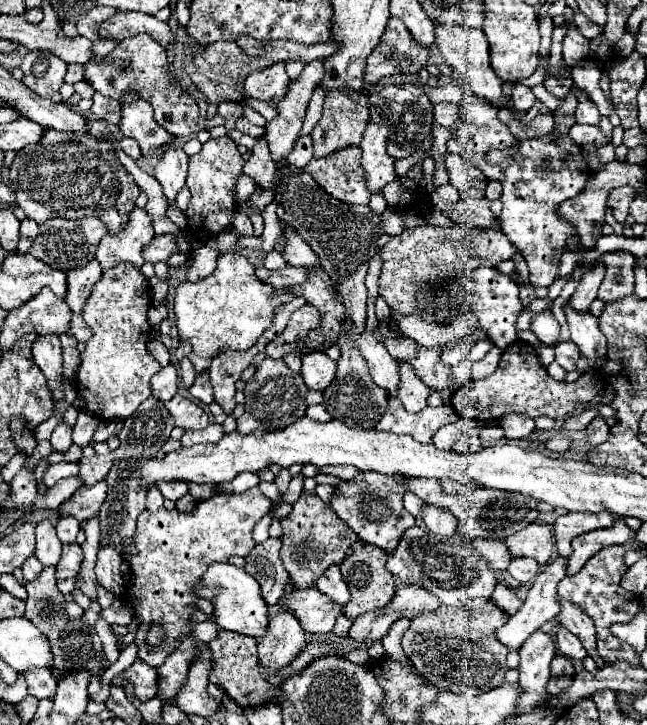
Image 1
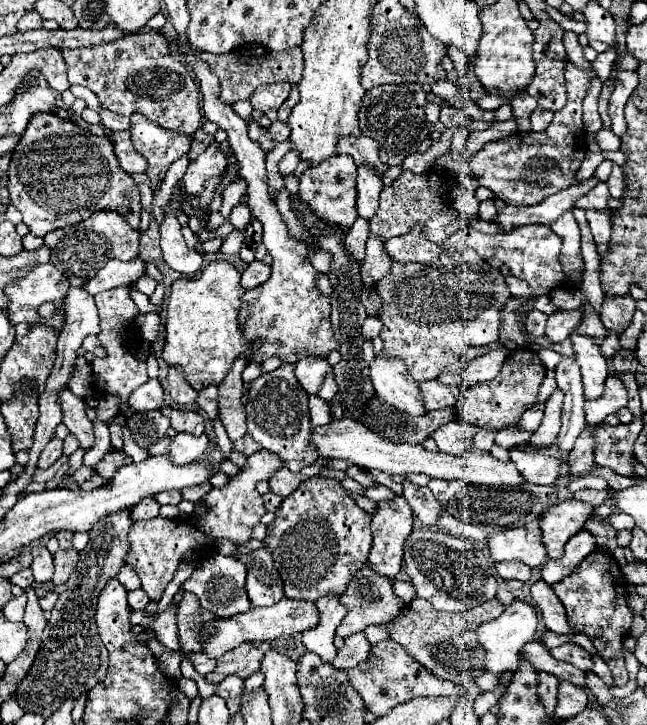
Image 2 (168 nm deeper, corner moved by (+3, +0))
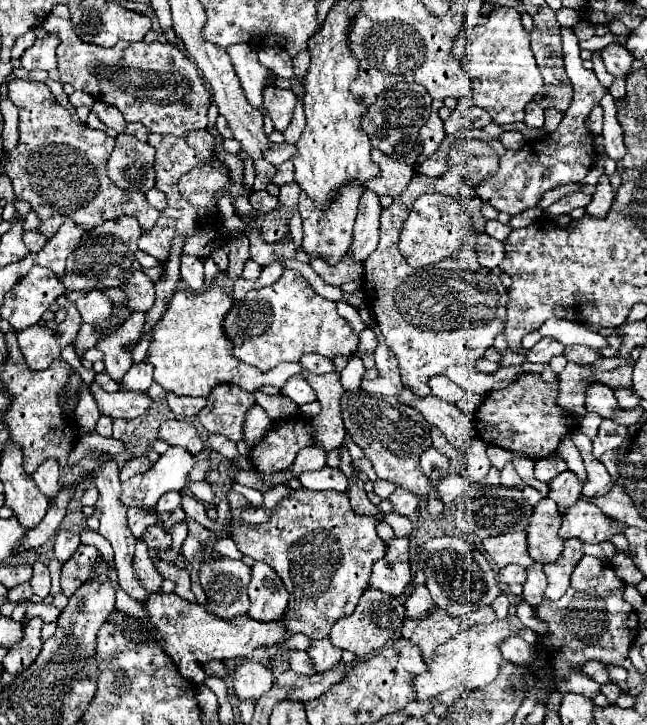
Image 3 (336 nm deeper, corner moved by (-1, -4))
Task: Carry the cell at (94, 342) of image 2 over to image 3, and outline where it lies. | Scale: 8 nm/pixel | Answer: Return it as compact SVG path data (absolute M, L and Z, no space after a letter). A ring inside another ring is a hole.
M133 312L113 334L107 338L101 338L95 348L103 352L105 372L119 382L123 374L133 364L133 344L141 338L145 328L145 314Z

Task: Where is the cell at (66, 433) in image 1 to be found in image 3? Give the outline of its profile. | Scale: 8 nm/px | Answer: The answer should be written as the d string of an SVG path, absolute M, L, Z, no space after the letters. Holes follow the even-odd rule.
M47 458L33 474L35 484L39 486L39 490L49 496L51 500L57 496L57 492L61 490L59 486L59 462L53 458Z

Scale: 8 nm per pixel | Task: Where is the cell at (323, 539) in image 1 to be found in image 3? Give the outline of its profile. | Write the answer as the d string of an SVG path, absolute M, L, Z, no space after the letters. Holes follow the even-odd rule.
M307 488L291 490L289 496L285 496L277 504L267 524L261 524L259 528L235 528L231 532L231 538L245 556L269 564L279 574L289 592L289 604L285 612L287 618L293 620L289 630L291 634L303 632L307 636L329 634L335 620L351 614L355 602L359 602L361 598L361 592L369 586L371 566L379 558L383 558L387 548L385 542L375 532L375 520L371 516L357 516L351 510L347 492L337 490L319 492Z

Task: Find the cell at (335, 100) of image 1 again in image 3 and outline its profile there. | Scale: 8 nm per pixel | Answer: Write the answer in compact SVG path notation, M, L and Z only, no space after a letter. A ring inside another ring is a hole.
M373 150L373 162L377 162L379 174L375 178L367 180L369 190L373 190L379 196L383 196L383 194L397 196L407 188L407 182L413 176L411 166L403 166L403 164L391 160L381 150Z

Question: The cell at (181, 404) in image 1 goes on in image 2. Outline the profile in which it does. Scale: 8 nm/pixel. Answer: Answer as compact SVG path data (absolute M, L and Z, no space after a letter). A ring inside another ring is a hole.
M163 408L161 410L163 416L169 418L171 428L175 428L177 432L187 432L193 436L201 436L205 430L203 418L197 412L183 412L183 410L173 410L173 408Z

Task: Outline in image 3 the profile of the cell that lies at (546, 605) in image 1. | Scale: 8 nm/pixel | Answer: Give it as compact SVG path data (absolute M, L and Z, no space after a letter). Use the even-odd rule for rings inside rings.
M495 620L491 624L477 624L471 630L465 630L451 638L447 644L439 646L435 652L433 660L425 660L429 672L419 674L415 678L415 688L419 698L417 700L427 700L431 696L441 694L443 690L455 688L455 686L469 686L469 688L483 688L489 682L493 682L499 676L501 664L503 664L503 654L499 650L499 644L513 636L513 620Z

